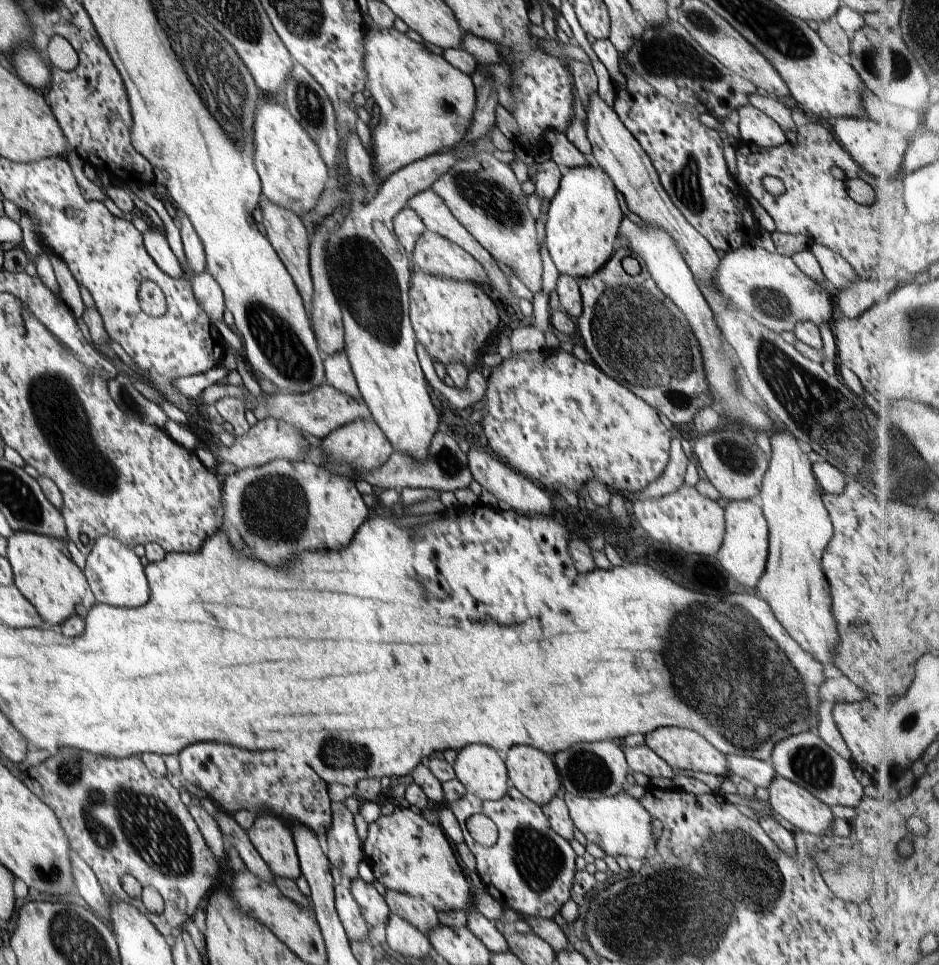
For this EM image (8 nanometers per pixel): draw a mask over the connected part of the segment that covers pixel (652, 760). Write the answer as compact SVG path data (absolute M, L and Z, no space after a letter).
M647 745L628 746L623 752L630 771L641 772L649 778L674 779L674 770Z

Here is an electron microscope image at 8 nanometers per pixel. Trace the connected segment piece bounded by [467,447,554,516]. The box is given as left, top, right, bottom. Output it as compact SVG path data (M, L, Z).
M480 448L480 450L470 450L467 453L468 468L472 472L472 477L482 489L487 490L492 496L495 496L498 501L504 500L508 506L511 506L516 512L521 514L536 515L546 514L552 515L554 513L554 506L552 505L551 497L548 492L545 492L540 485L535 484L524 474L518 470L512 470L510 466L506 466L506 462L501 460L489 448Z

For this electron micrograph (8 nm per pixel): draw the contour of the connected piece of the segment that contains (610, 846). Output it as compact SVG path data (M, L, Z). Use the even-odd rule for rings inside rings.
M622 791L614 797L590 799L566 793L563 800L568 806L574 827L586 837L588 842L596 844L606 855L631 856L642 860L655 856L657 840L652 828L652 816L634 796Z

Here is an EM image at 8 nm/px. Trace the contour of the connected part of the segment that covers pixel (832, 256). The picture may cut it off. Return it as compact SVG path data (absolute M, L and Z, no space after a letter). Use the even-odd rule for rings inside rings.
M813 243L808 249L814 254L820 269L824 274L827 285L832 290L839 290L840 288L846 288L850 286L854 280L858 280L856 272L852 270L852 266L849 266L848 262L844 261L844 258L829 250L822 244Z

